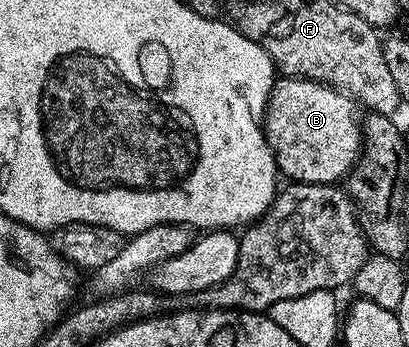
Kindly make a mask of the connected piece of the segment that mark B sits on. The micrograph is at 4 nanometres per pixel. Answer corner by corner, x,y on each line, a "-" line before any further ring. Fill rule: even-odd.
281,78
269,93
263,127
282,177
299,184
336,185
348,177
363,147
358,105
345,93
315,80

